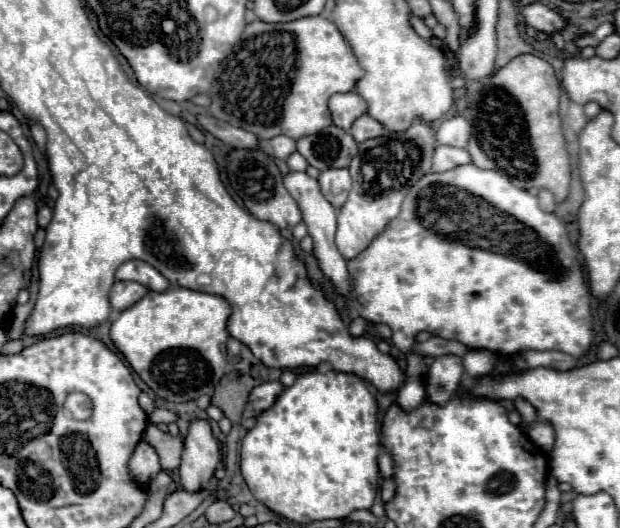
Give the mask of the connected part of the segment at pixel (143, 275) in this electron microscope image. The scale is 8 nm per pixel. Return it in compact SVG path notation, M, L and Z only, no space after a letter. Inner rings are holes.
M144 260L124 262L116 270L116 280L134 280L134 282L138 282L138 284L146 286L148 290L154 290L154 292L164 292L170 286L170 282L154 266L150 266Z

